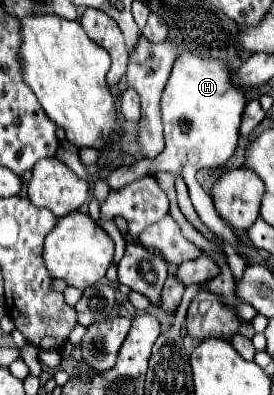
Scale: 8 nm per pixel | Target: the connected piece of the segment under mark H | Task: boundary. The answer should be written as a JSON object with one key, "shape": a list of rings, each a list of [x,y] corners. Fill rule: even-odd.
{"shape":[[[182,52],[174,68],[170,72],[168,84],[162,92],[160,112],[162,112],[162,128],[164,128],[164,150],[156,162],[144,160],[148,172],[172,172],[174,176],[182,176],[188,184],[192,204],[200,216],[200,220],[226,244],[230,244],[236,254],[248,264],[248,256],[242,252],[242,240],[232,232],[232,228],[216,214],[212,198],[204,192],[200,184],[196,184],[196,172],[202,168],[218,168],[224,164],[238,142],[240,134],[240,116],[244,112],[244,88],[232,86],[232,74],[222,60],[200,58],[190,52]]]}

